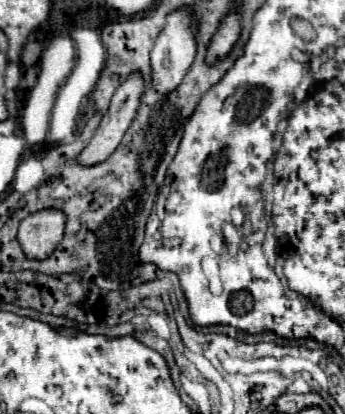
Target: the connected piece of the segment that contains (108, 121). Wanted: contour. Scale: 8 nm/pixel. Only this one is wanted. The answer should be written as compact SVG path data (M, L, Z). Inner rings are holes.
M130 73L116 93L112 95L110 109L102 117L96 135L92 137L90 145L80 153L78 161L82 165L94 165L108 159L116 147L120 145L128 125L136 119L136 109L140 107L140 97L144 95L144 77L140 73Z

